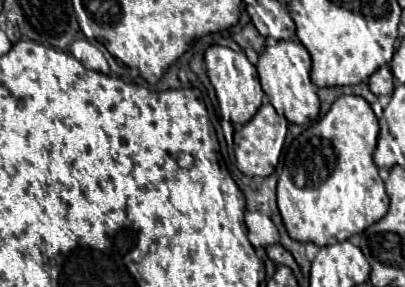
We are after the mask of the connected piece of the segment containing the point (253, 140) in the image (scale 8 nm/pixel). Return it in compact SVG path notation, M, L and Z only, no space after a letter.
M269 102L257 110L257 114L235 136L235 160L237 168L247 176L271 176L283 149L289 122L275 112Z

